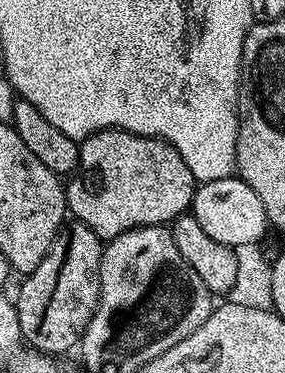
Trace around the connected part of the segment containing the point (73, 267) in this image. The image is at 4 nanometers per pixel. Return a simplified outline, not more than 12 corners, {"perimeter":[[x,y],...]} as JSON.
{"perimeter":[[70,220],[16,294],[27,347],[81,343],[103,239]]}

